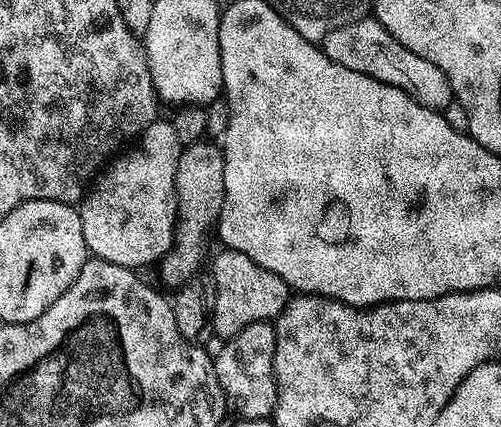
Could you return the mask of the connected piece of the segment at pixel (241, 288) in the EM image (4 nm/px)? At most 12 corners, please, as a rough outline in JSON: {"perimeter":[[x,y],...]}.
{"perimeter":[[230,249],[209,268],[214,334],[278,319],[293,292]]}

